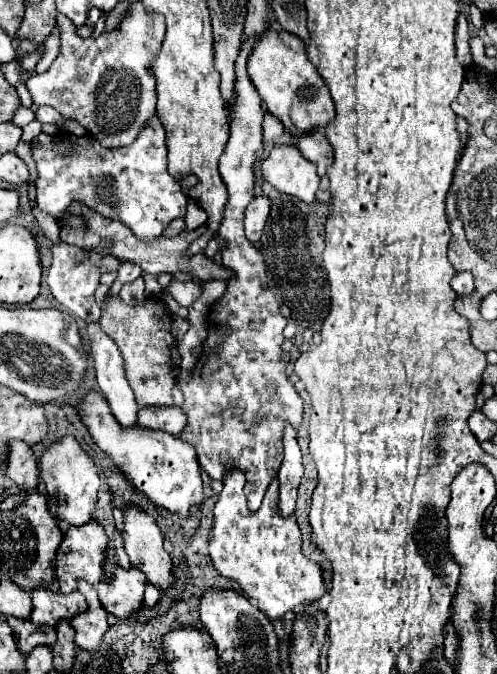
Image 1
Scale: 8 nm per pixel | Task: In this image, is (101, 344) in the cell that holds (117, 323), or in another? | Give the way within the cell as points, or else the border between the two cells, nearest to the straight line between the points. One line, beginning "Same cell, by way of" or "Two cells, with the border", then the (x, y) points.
Two cells, with the border (98, 323), (100, 328), (115, 341), (119, 348), (120, 356), (123, 356), (124, 372), (126, 373), (128, 384), (134, 393), (135, 401), (140, 408)

